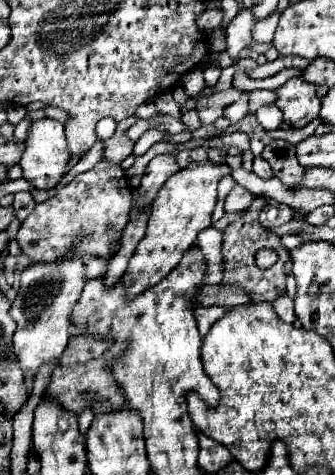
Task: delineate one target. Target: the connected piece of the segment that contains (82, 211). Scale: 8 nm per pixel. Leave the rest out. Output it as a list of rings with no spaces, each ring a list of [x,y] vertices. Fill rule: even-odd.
[[[100,160],[92,170],[78,174],[56,196],[36,204],[34,212],[22,222],[16,240],[22,248],[22,254],[32,258],[32,262],[56,262],[60,256],[66,256],[74,250],[90,248],[94,256],[104,258],[110,254],[110,242],[114,242],[114,238],[118,238],[128,224],[128,210],[130,186],[126,184],[124,170],[110,160]],[[90,234],[96,236],[94,242]]]

